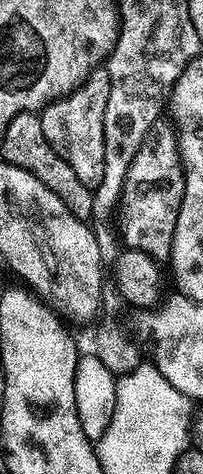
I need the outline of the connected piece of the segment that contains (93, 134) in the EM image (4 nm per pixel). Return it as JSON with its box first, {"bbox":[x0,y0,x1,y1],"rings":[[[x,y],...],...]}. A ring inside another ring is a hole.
{"bbox":[39,66,110,189],"rings":[[[107,66],[93,68],[79,87],[51,100],[39,112],[42,133],[50,141],[52,152],[68,166],[71,178],[87,189],[95,189],[102,181],[102,165],[106,165],[104,118],[106,101],[110,101],[110,73]]]}

